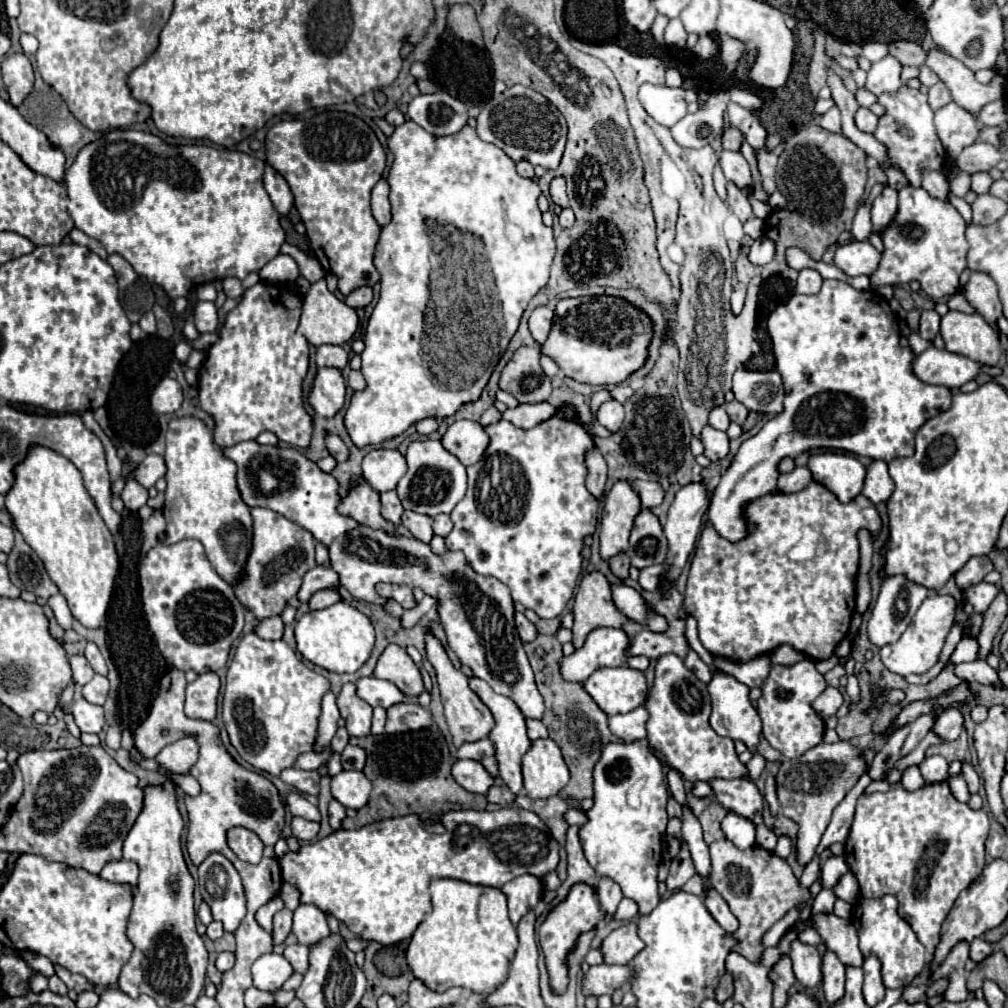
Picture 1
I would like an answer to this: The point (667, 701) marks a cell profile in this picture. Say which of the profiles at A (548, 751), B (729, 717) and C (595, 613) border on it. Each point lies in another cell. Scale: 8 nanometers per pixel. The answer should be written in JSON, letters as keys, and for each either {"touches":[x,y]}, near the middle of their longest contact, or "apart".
{"A":"apart","B":{"touches":[709,717]},"C":"apart"}

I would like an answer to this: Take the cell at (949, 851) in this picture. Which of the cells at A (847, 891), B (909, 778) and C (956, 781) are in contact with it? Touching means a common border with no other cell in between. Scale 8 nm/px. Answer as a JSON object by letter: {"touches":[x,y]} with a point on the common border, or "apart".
{"A":{"touches":[858,885]},"B":{"touches":[909,790]},"C":{"touches":[952,794]}}

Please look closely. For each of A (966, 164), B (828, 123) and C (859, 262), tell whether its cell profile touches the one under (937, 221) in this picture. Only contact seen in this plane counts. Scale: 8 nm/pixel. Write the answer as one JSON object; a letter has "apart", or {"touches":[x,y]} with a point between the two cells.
{"A":"apart","B":"apart","C":{"touches":[878,265]}}

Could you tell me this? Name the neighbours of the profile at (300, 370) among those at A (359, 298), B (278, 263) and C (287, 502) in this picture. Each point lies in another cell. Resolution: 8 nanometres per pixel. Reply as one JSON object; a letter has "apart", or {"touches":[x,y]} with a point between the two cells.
{"A":"apart","B":{"touches":[275,282]},"C":{"touches":[238,442]}}

